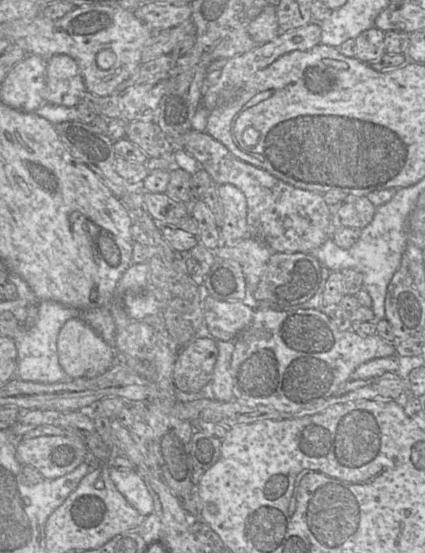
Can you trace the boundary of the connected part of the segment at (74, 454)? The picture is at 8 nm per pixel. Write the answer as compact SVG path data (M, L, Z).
M44 435L34 438L22 438L16 449L16 458L22 465L36 468L44 479L55 479L77 468L87 457L85 443L66 436Z

